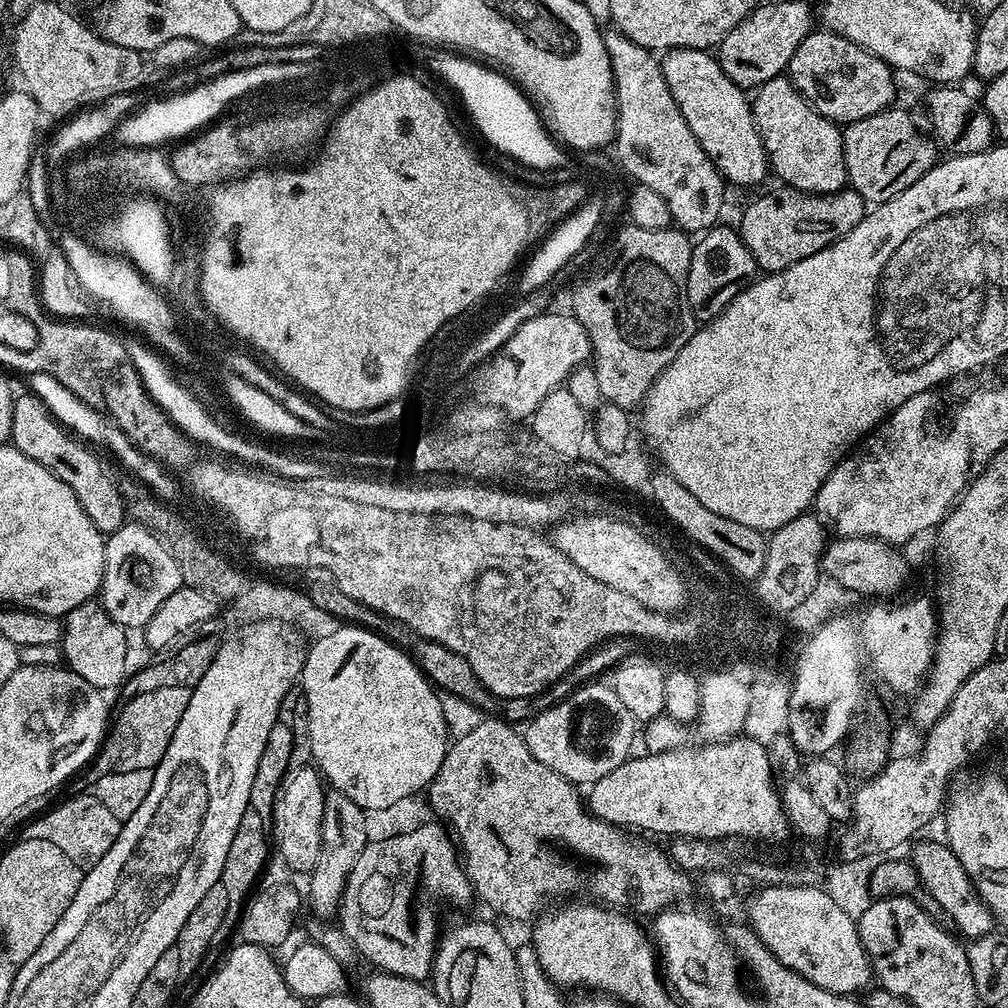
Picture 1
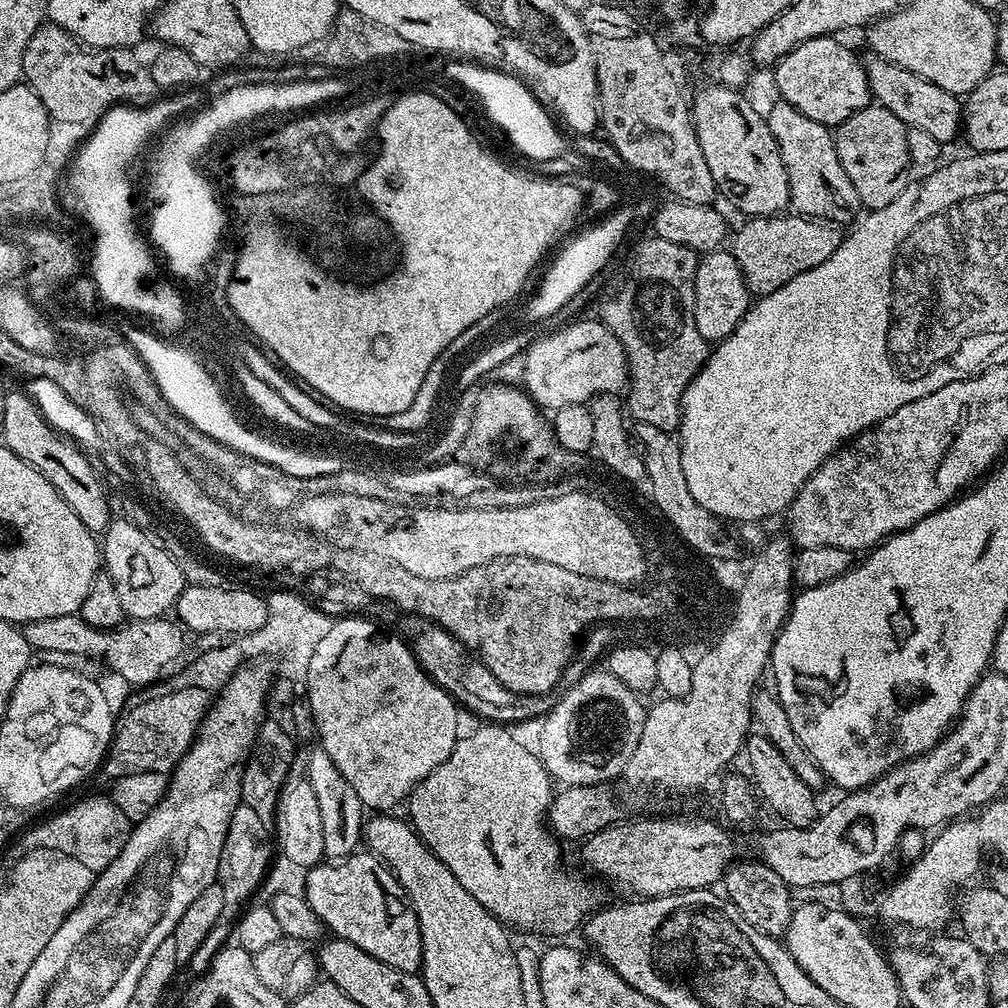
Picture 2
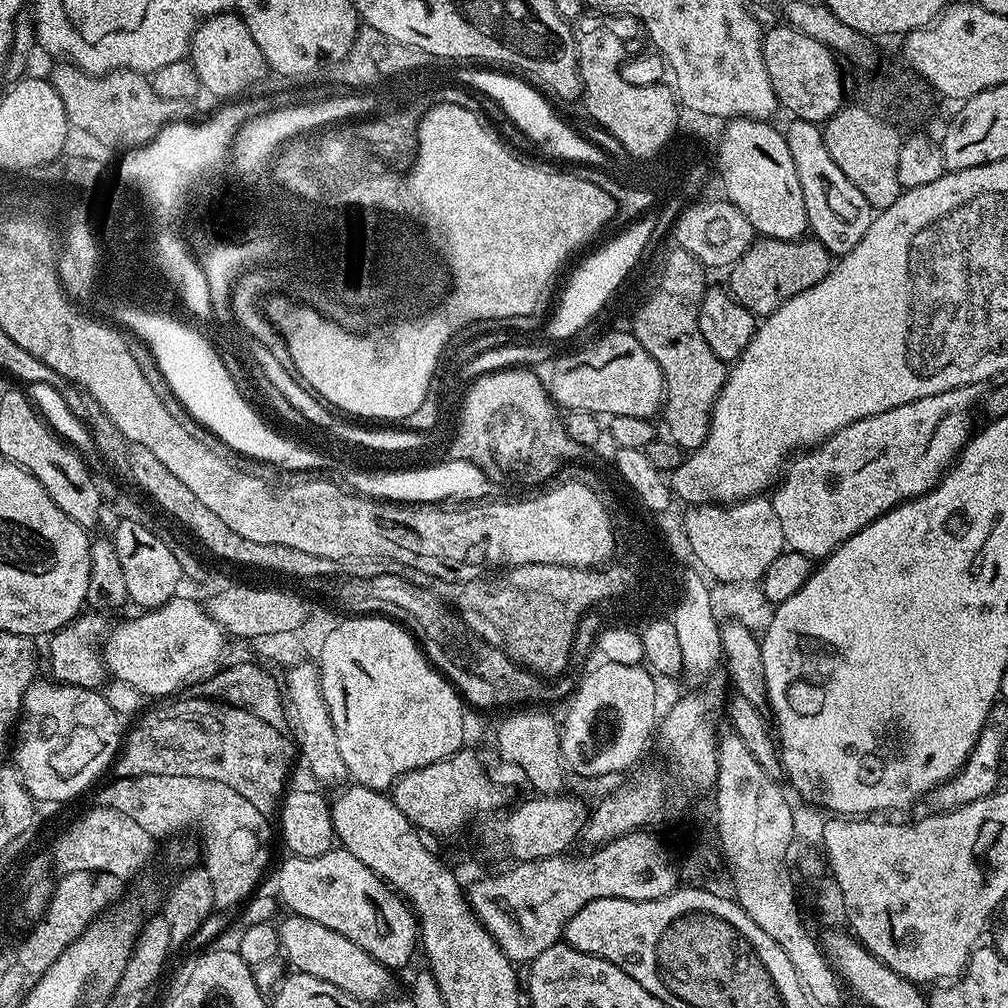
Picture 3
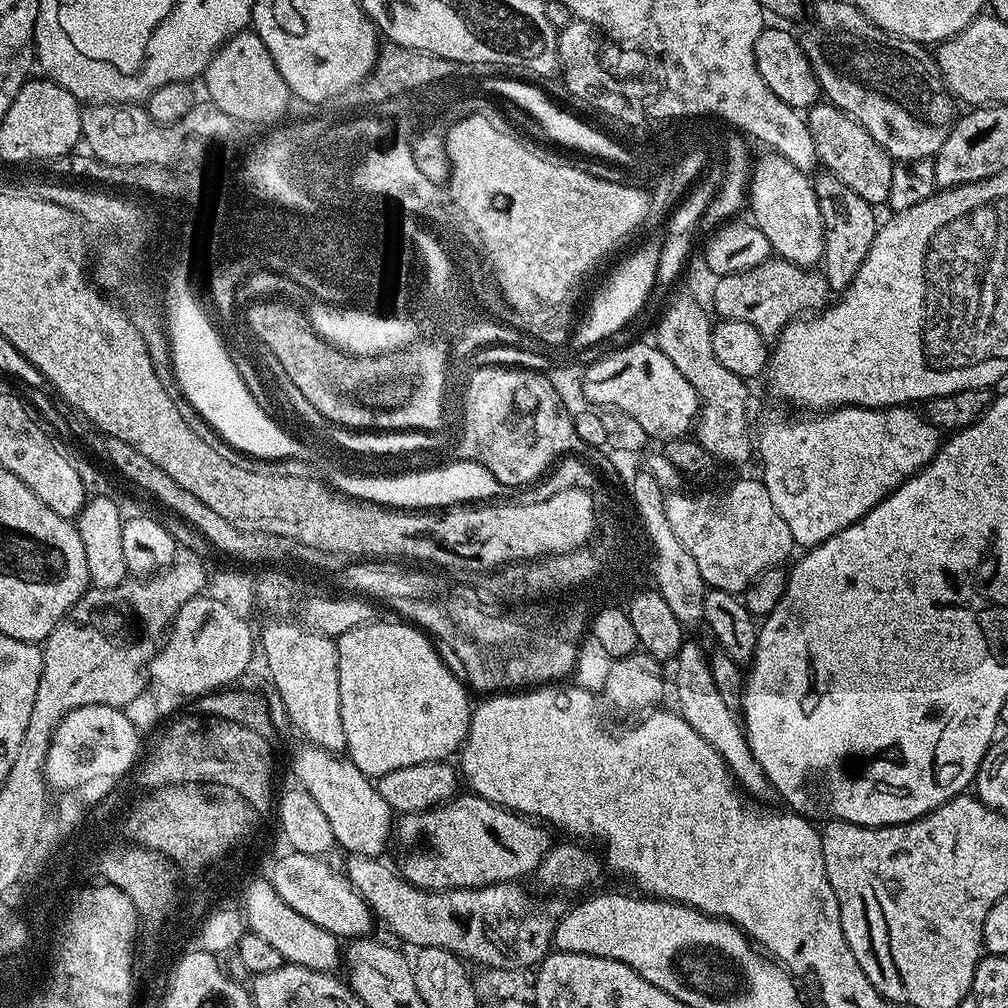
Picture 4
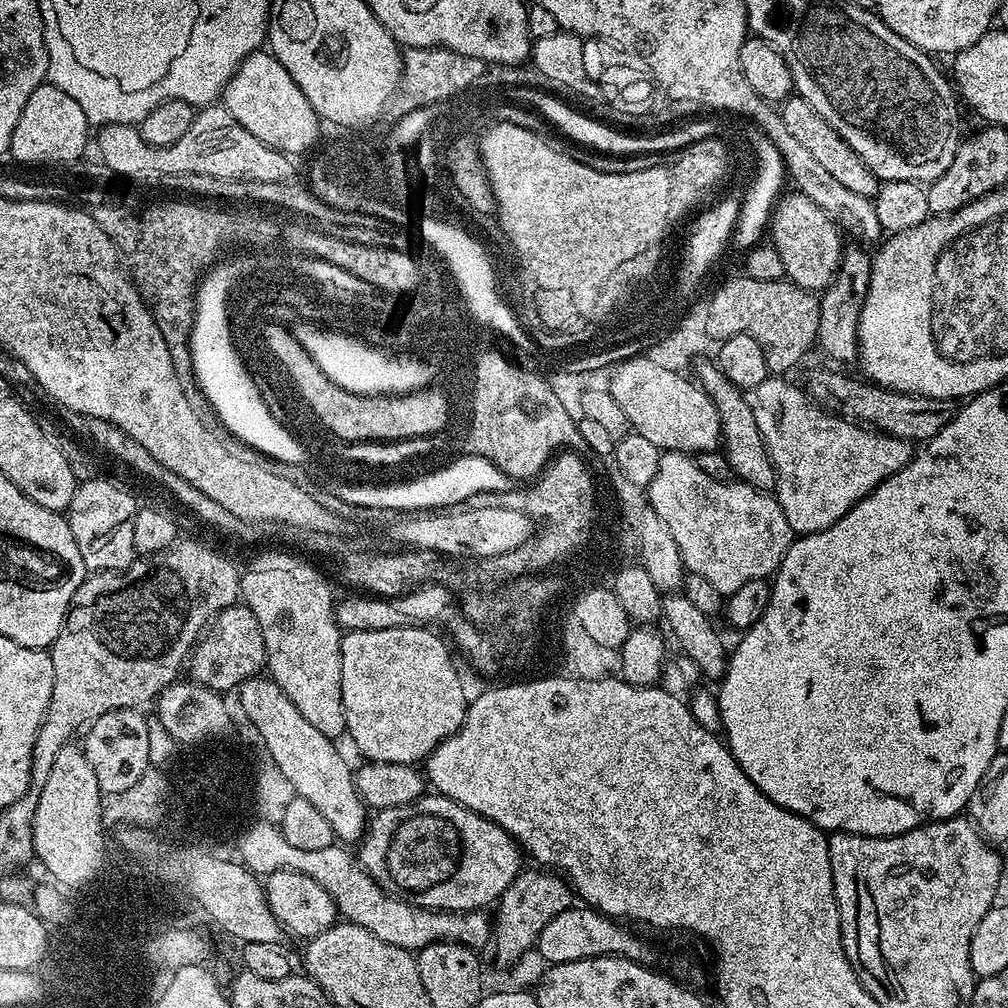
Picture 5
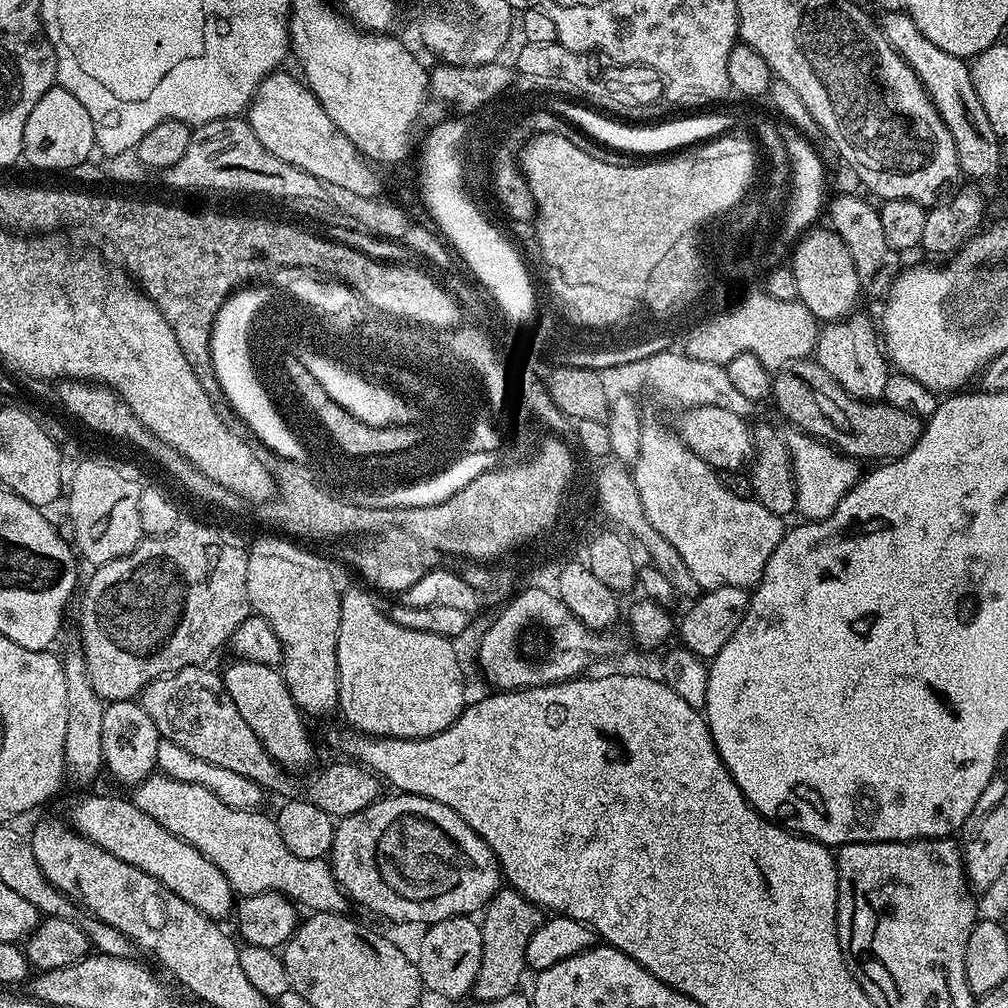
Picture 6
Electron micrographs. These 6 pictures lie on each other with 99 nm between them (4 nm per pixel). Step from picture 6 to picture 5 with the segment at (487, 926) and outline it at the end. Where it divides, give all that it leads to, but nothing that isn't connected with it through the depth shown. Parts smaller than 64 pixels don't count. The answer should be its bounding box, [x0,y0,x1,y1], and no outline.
[494,870,574,968]

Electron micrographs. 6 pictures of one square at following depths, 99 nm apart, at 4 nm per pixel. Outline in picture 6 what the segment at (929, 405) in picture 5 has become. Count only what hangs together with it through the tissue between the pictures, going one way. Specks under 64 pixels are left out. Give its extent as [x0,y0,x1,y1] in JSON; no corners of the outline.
[771,359,925,462]

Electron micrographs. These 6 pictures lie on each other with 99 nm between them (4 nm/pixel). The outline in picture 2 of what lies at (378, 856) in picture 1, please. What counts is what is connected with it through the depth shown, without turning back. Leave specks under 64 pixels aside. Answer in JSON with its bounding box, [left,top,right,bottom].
[302,850,421,971]

